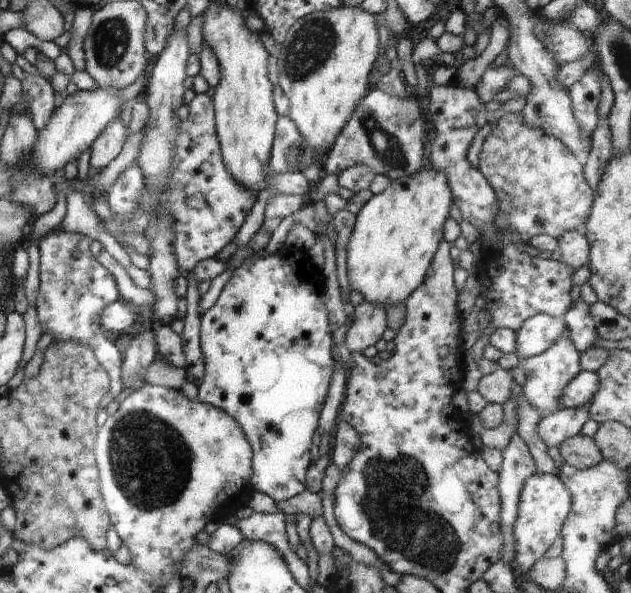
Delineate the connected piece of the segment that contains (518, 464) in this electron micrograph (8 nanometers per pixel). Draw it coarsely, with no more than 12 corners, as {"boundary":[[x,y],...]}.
{"boundary":[[514,428],[501,452],[498,477],[499,560],[516,558],[514,522],[522,486],[536,473],[526,442]]}

